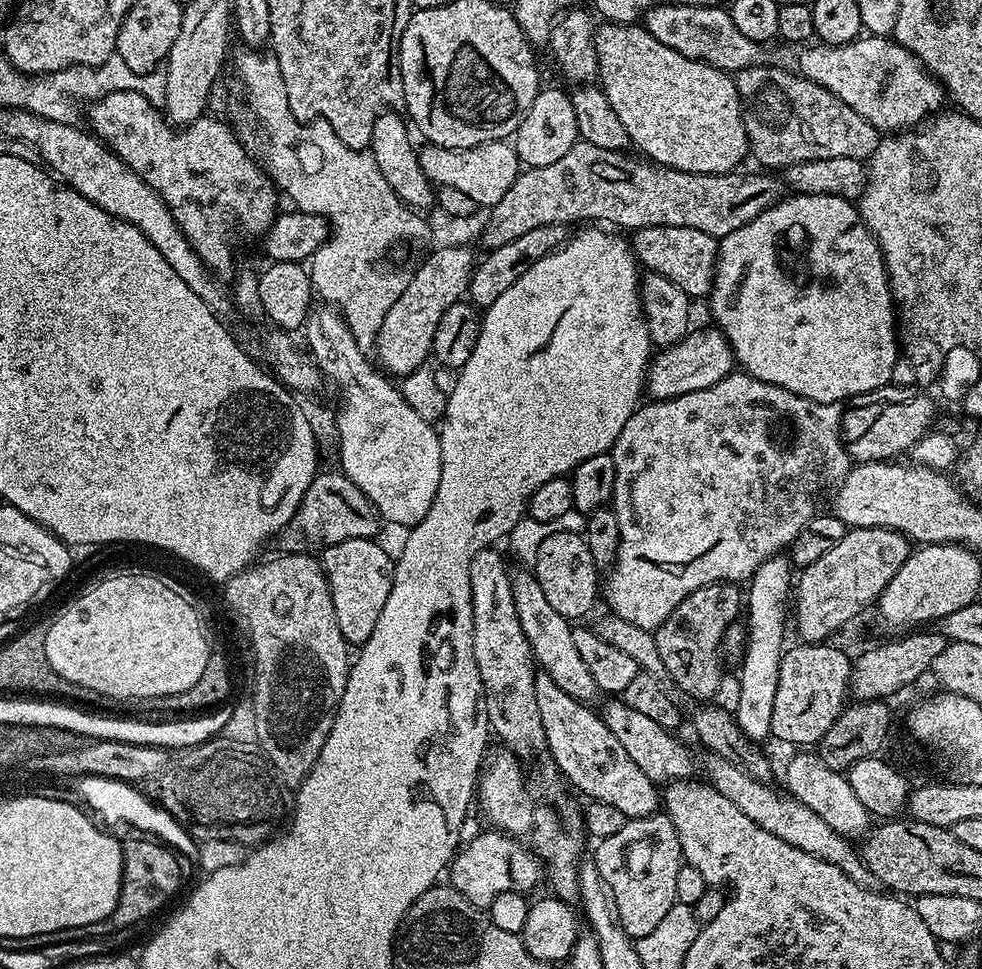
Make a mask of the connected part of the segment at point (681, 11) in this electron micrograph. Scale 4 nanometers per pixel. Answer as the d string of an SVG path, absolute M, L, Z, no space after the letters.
M662 2L645 11L642 26L650 35L658 38L662 46L670 46L670 50L678 50L678 54L686 58L694 58L729 74L741 72L753 64L766 63L799 73L842 98L852 110L858 110L866 122L884 134L913 129L933 114L939 113L942 108L940 103L946 100L944 85L926 71L924 63L896 39L887 36L864 34L849 44L816 42L801 47L804 48L801 52L795 52L792 46L780 46L784 48L776 48L771 52L771 47L746 38L746 34L734 26L734 18L727 7L715 8L712 2L702 6Z

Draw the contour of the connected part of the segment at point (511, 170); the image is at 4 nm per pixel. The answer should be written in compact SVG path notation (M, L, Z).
M508 140L486 142L473 148L443 148L429 143L425 143L423 147L419 149L420 169L426 174L426 178L440 188L452 186L454 190L462 190L462 194L474 198L478 206L502 202L502 194L506 194L506 190L514 186L522 171L520 155Z

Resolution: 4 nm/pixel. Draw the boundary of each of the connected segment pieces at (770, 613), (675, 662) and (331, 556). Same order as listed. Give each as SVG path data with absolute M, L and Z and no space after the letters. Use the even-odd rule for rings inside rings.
M777 554L758 566L746 588L746 645L742 650L744 662L738 669L741 682L739 705L734 717L746 739L763 742L772 736L774 697L778 691L780 659L786 651L784 644L784 603L789 603L794 588L794 565L787 555ZM793 572L793 576L792 576ZM748 588L748 592L747 592Z
M721 582L719 584L707 584L706 586L702 586L698 590L694 590L686 597L682 602L678 602L678 606L672 611L670 614L670 618L666 618L666 622L662 622L662 626L658 629L655 629L655 638L658 646L658 651L662 656L662 661L665 663L666 670L669 671L669 678L673 685L677 684L678 687L681 688L682 691L685 692L688 696L693 696L691 699L696 702L712 702L715 698L715 694L718 691L718 686L720 682L720 678L722 675L722 669L720 669L720 648L722 652L722 645L726 640L726 633L729 628L733 627L736 615L741 615L742 612L742 592L740 592L735 583L732 582Z
M350 538L324 549L322 553L324 571L328 574L328 585L332 591L334 614L338 618L338 630L342 630L342 638L350 646L359 646L366 642L366 638L370 638L378 623L378 614L382 614L382 606L386 606L386 598L390 598L394 560L393 557L388 557L388 552L382 545L376 543L375 539Z

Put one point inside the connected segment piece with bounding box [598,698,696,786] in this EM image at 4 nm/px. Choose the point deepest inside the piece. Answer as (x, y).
(663, 759)

